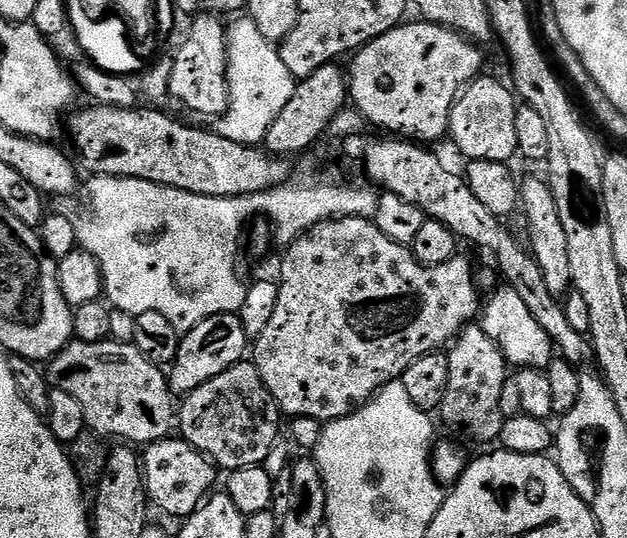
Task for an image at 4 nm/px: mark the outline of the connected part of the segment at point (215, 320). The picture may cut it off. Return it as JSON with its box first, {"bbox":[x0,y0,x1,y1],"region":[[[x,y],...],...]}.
{"bbox":[167,312,250,398],"region":[[[227,312],[206,318],[206,322],[198,322],[198,326],[181,335],[178,354],[172,359],[167,373],[168,387],[177,397],[183,398],[190,390],[198,390],[202,382],[210,382],[218,378],[222,370],[230,370],[230,366],[241,363],[249,348],[250,338],[237,313]]]}

